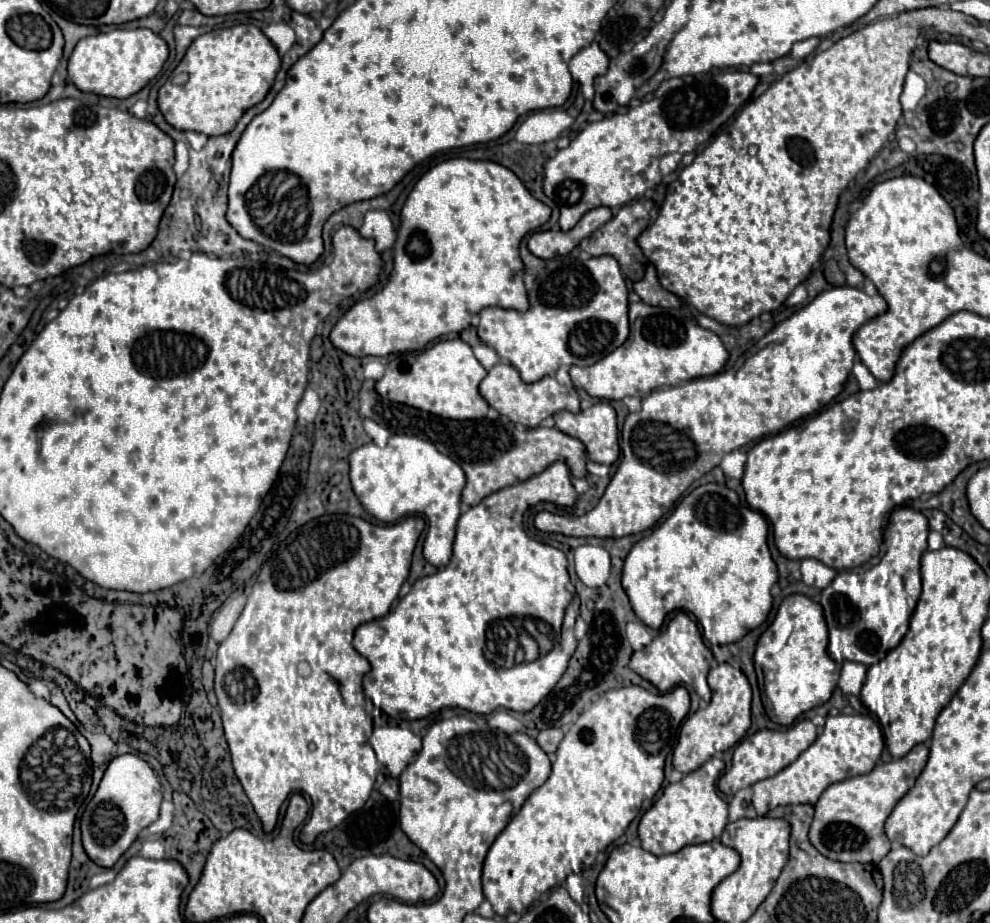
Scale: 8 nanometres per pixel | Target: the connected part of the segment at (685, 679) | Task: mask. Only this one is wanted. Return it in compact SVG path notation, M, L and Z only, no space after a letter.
M677 612L667 628L643 650L635 652L631 656L631 668L637 672L639 676L643 676L645 680L649 680L653 686L657 686L661 692L671 690L679 684L691 684L697 692L699 698L703 698L705 702L711 700L712 694L709 686L707 686L707 670L710 669L713 661L711 650L703 644L703 638L699 634L697 624L685 614L685 612Z

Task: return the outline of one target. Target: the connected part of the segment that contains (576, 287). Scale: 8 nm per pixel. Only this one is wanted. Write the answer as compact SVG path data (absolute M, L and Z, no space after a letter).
M575 248L567 256L559 256L545 262L545 270L535 278L535 284L529 288L531 308L525 312L507 312L499 308L483 308L479 312L477 336L491 346L503 362L509 362L517 368L523 382L537 382L543 376L553 376L559 366L591 366L611 354L617 346L629 336L627 322L627 286L619 264L613 256L589 256Z

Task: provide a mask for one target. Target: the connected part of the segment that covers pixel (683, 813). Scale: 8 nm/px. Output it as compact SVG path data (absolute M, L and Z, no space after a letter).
M713 756L697 770L685 774L681 782L669 784L657 802L641 816L639 822L639 840L643 850L663 856L679 852L683 846L689 844L703 844L711 842L721 836L723 828L727 826L727 802L717 796L715 782L723 772L725 764L719 756Z

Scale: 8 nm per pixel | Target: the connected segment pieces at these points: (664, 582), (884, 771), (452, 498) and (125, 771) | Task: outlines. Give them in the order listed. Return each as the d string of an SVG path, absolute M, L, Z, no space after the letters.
M703 484L627 554L621 582L637 618L659 628L673 610L691 612L711 644L731 644L765 622L777 566L767 548L767 520L723 484Z
M917 744L907 756L891 760L887 764L877 764L871 772L853 776L831 784L821 798L815 802L815 818L809 830L809 842L831 860L839 862L861 862L879 864L881 858L891 850L891 842L883 832L883 824L895 804L909 792L925 762L929 758L929 748Z
M393 434L385 448L369 442L349 454L351 488L363 508L381 522L395 522L407 514L427 518L429 530L423 544L423 556L437 568L449 564L455 526L459 520L461 490L465 486L465 472L449 456L441 454L431 442L417 436Z
M133 754L113 758L95 796L85 806L85 812L81 816L83 848L87 856L97 866L111 868L119 860L119 856L133 844L139 832L157 820L161 798L161 784L143 758Z

